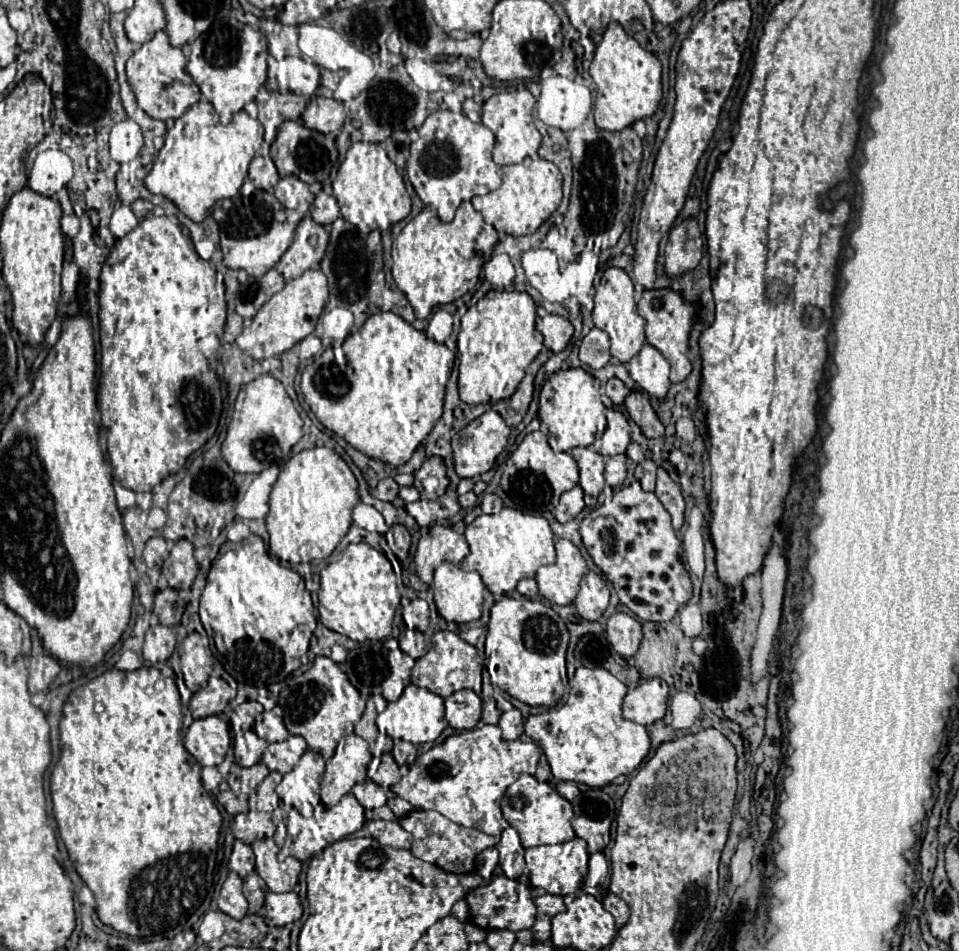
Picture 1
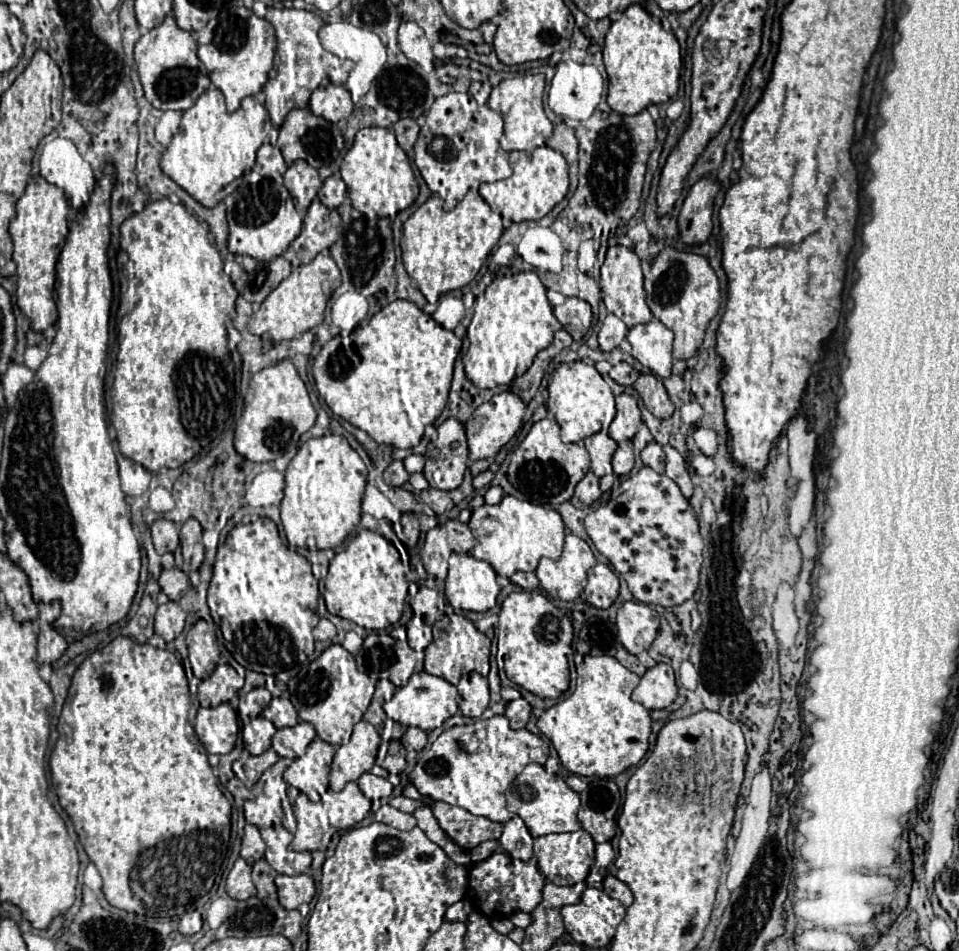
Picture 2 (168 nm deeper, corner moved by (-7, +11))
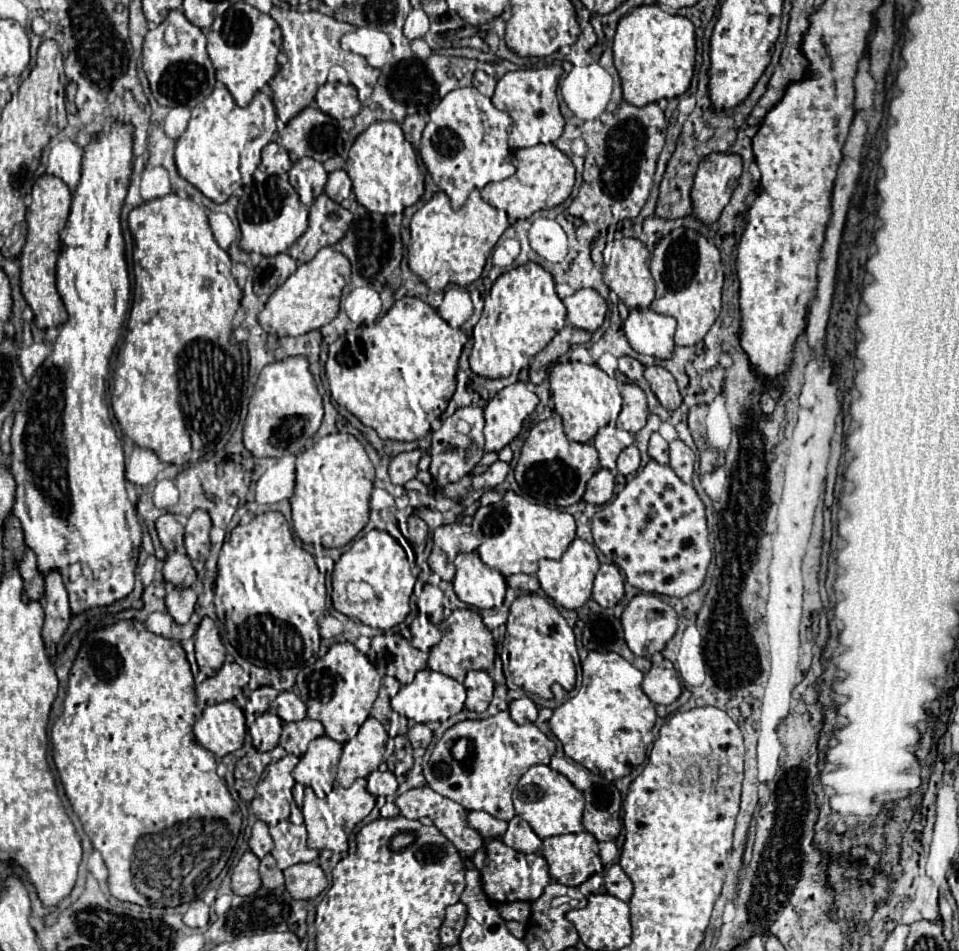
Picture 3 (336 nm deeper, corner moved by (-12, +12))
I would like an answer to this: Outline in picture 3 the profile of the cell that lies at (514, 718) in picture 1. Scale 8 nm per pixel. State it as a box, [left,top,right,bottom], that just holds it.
[510,696,538,724]

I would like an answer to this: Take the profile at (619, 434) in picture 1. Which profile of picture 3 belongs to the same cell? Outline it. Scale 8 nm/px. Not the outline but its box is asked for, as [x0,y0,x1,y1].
[618,382,648,434]

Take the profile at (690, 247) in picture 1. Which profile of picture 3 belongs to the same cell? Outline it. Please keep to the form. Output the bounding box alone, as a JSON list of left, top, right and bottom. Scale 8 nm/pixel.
[692,152,742,224]

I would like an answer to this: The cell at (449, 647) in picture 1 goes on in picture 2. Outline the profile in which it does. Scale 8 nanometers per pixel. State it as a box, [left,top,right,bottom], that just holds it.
[425,615,491,685]

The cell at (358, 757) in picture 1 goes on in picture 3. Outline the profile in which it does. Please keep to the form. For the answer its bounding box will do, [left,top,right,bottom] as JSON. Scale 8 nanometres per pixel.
[338,716,388,788]

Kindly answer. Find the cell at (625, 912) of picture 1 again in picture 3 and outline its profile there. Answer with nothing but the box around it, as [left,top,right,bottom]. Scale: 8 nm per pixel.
[604,864,632,902]

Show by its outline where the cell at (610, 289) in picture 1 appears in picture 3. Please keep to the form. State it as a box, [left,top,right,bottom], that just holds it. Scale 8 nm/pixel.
[604,238,654,308]

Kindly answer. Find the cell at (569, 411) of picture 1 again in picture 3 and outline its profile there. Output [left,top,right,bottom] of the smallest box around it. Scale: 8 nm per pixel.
[550,362,623,442]

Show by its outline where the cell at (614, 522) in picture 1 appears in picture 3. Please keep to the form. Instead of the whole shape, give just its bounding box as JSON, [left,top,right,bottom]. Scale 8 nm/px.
[592,460,712,596]

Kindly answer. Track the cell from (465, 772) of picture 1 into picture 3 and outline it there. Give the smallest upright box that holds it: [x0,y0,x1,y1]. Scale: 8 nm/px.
[424,712,556,822]

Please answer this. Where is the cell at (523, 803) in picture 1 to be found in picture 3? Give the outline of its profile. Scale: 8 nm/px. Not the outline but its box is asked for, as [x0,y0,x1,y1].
[514,764,585,840]

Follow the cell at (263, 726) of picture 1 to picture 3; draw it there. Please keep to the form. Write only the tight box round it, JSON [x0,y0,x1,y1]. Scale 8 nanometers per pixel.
[274,692,306,722]

